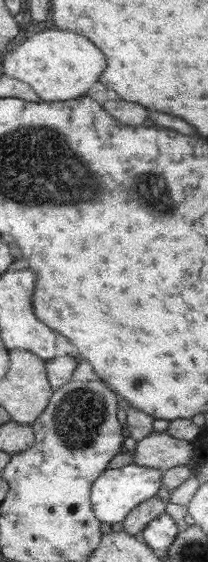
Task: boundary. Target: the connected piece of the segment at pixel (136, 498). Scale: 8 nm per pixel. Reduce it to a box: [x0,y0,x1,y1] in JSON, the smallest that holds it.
[92,463,161,523]

